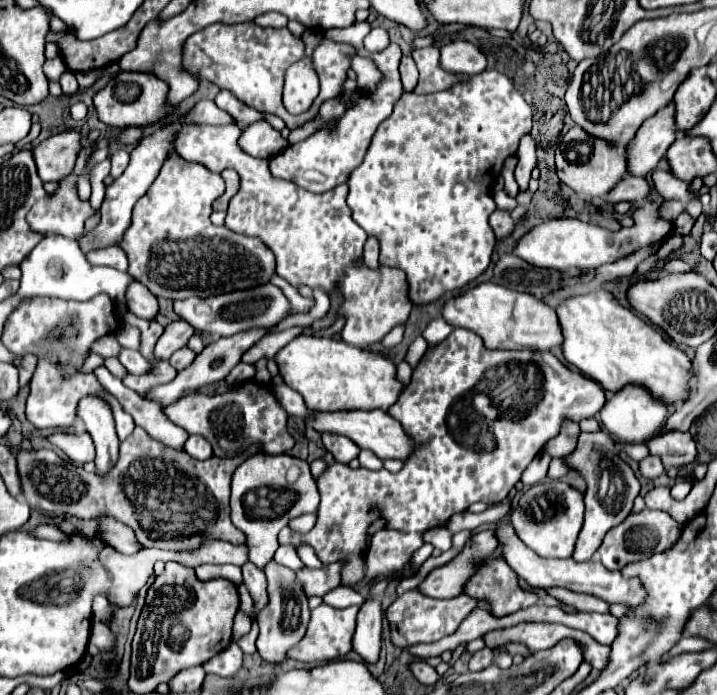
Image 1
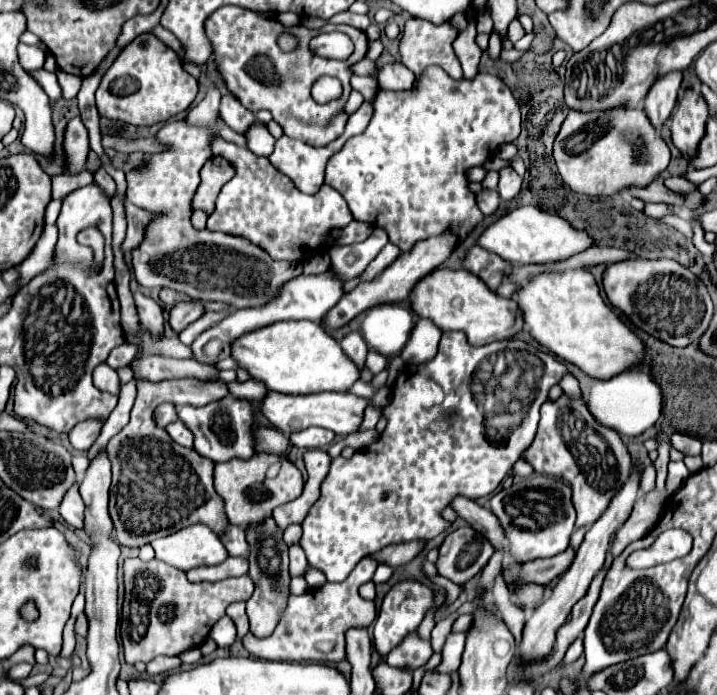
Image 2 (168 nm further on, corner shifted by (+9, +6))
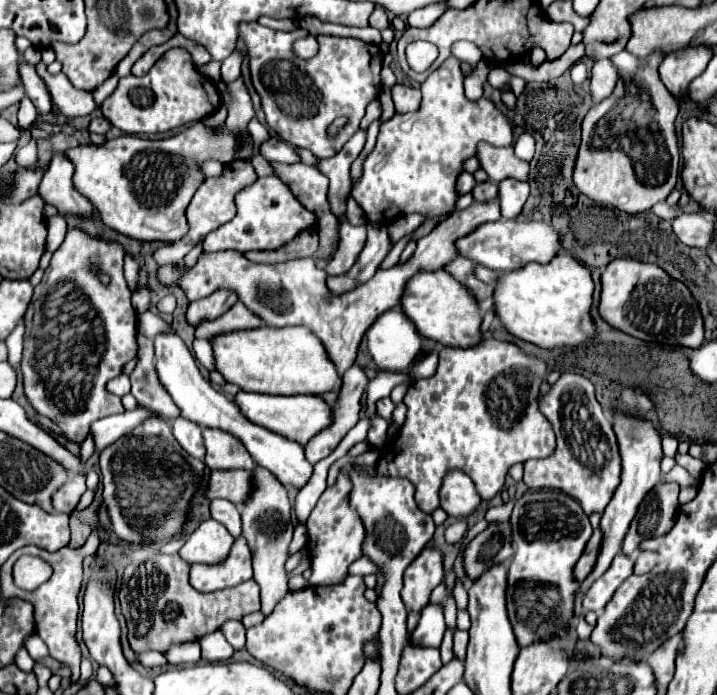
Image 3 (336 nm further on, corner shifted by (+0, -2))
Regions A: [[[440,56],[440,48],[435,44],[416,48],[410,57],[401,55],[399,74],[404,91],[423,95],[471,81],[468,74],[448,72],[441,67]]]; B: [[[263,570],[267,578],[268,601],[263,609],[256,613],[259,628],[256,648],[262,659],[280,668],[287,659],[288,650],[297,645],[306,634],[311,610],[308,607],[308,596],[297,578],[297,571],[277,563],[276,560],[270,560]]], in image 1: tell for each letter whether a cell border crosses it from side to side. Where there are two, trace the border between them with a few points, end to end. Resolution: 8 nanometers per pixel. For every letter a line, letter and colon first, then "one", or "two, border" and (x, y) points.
A: two, border (412, 56), (418, 70), (418, 80), (412, 89), (413, 91)
B: one

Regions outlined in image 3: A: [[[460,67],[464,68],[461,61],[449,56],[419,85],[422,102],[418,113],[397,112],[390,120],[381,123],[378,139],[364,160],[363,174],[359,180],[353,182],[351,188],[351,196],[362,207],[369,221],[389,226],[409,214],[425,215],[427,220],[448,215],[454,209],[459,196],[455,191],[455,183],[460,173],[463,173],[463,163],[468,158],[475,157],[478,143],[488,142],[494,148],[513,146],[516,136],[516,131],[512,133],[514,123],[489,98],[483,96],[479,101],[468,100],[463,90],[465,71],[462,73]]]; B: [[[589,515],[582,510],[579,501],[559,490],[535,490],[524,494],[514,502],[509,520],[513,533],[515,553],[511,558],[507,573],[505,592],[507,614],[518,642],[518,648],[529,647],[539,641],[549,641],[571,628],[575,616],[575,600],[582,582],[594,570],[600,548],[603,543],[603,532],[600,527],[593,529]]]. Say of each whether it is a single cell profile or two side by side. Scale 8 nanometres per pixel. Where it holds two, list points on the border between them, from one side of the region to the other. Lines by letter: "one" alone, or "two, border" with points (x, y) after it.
A: one
B: two, border (593, 529), (573, 567), (573, 575), (581, 582)

